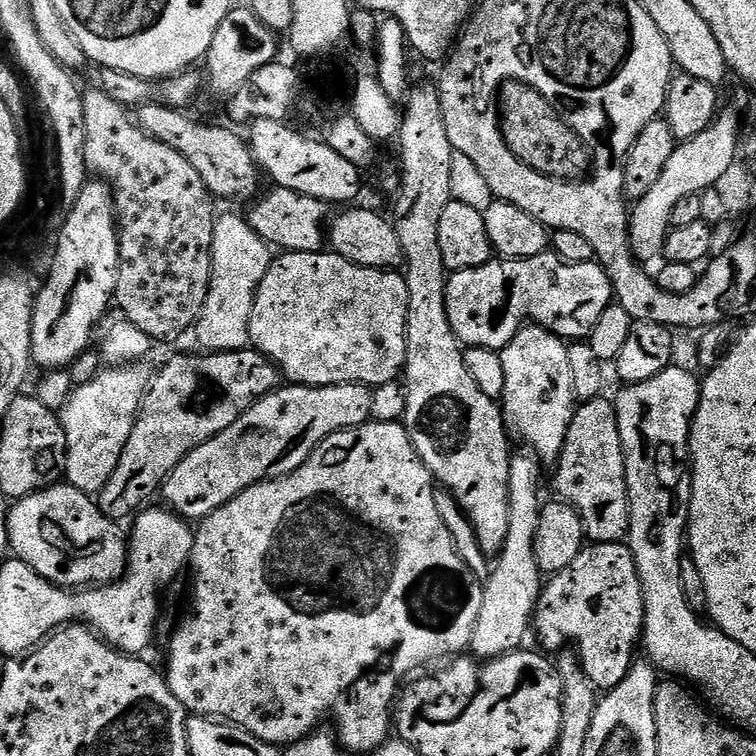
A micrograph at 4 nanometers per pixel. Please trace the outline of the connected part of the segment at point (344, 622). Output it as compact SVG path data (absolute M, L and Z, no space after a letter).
M372 420L357 428L344 428L330 434L313 450L310 458L298 466L298 470L242 490L233 500L199 521L190 561L192 605L168 646L166 683L174 698L178 698L189 713L215 716L241 724L247 732L262 738L267 744L294 744L303 736L317 731L321 727L320 720L326 719L328 712L332 712L332 720L336 723L334 732L343 747L345 744L350 751L363 754L382 747L389 739L388 731L393 731L394 701L406 678L413 675L411 672L415 668L432 664L443 656L459 657L472 643L474 622L478 622L478 610L482 610L484 585L479 579L476 581L475 574L460 557L452 541L452 532L444 525L444 516L436 505L436 492L438 488L430 470L414 450L403 423Z

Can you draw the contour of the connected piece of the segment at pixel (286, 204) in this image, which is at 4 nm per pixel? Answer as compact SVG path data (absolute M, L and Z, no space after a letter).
M275 186L269 189L269 192L264 197L261 195L251 205L253 208L246 212L246 219L252 225L253 230L276 250L284 252L321 251L326 244L326 225L330 220L329 204L318 198L310 198L306 194L298 194L294 190Z

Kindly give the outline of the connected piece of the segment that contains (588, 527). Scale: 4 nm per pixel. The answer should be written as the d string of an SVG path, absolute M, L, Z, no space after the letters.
M584 402L577 407L566 434L566 442L560 451L560 459L554 465L556 477L552 480L555 495L566 504L571 504L584 522L584 531L589 541L598 544L619 544L627 537L630 514L628 512L628 483L623 463L608 456L608 440L604 435L610 432L610 408L596 402Z

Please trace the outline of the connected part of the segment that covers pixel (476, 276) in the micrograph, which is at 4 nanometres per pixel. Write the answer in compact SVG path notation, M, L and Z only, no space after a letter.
M551 250L525 260L493 258L486 266L452 272L446 286L446 314L450 314L450 326L454 326L454 334L461 345L469 348L505 348L529 322L565 341L580 342L590 336L598 318L613 300L612 283L599 262L571 264Z

